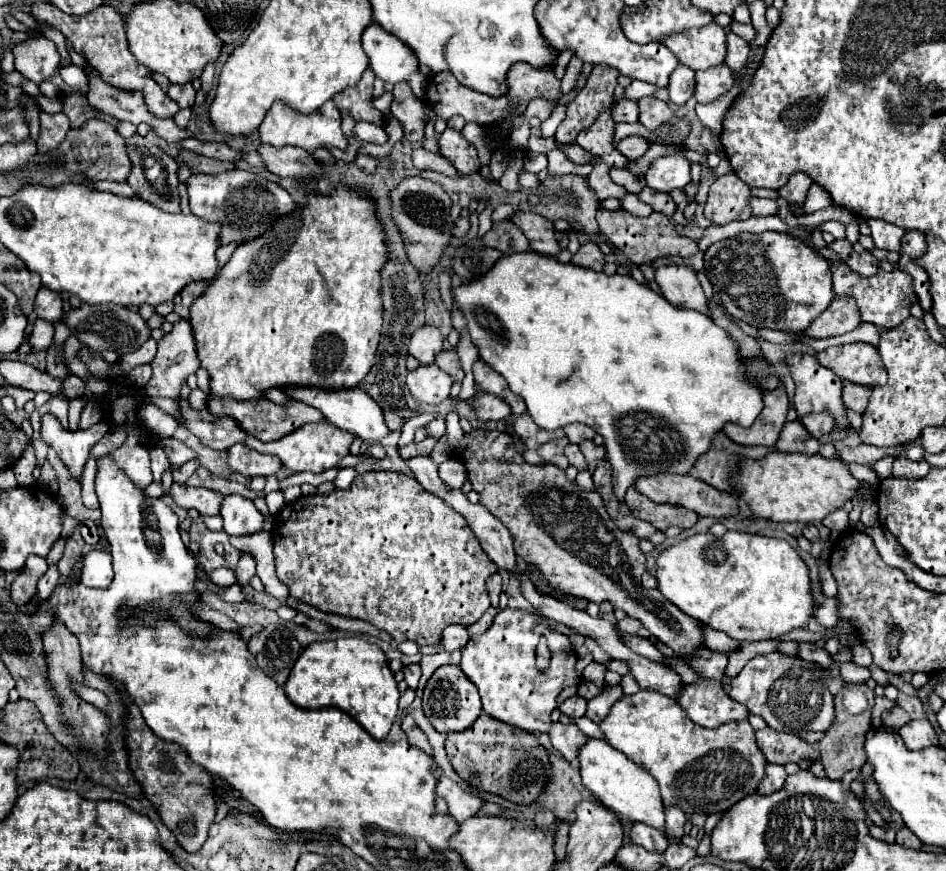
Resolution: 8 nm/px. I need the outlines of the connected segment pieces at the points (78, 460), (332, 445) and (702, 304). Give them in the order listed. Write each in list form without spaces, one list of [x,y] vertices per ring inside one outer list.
[[[43,416],[43,430],[41,438],[57,452],[59,460],[67,466],[69,474],[81,482],[81,474],[85,468],[85,462],[89,458],[91,446],[105,436],[105,428],[109,428],[105,422],[99,422],[87,430],[63,430],[61,424],[53,416]]]
[[[309,422],[301,428],[297,428],[295,432],[291,432],[289,436],[283,436],[281,440],[275,440],[275,442],[269,442],[269,444],[261,444],[261,440],[253,438],[253,436],[247,436],[245,438],[245,444],[247,447],[257,450],[257,452],[265,452],[265,454],[275,454],[281,458],[283,466],[293,470],[293,472],[325,472],[329,468],[333,468],[341,458],[345,458],[349,454],[349,446],[353,442],[353,434],[351,432],[345,432],[341,428],[333,428],[333,424],[329,422]]]
[[[669,264],[661,266],[655,272],[655,282],[661,288],[661,294],[677,308],[693,308],[707,314],[707,300],[701,288],[701,282],[691,266]]]

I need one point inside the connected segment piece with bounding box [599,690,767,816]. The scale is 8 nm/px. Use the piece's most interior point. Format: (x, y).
(703, 771)

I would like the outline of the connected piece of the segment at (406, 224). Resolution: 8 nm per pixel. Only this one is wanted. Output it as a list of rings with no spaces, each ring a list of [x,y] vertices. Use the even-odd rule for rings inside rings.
[[[413,176],[413,178],[405,178],[391,192],[391,200],[393,200],[393,218],[405,240],[407,256],[409,256],[411,264],[417,268],[417,272],[421,276],[427,276],[439,264],[445,250],[453,244],[455,222],[449,216],[451,198],[439,184]]]

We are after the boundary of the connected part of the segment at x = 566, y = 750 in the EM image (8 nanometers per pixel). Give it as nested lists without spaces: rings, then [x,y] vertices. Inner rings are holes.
[[[573,722],[569,724],[553,724],[549,730],[549,738],[553,748],[565,758],[565,760],[575,760],[579,756],[579,750],[585,746],[585,742],[589,740]]]

